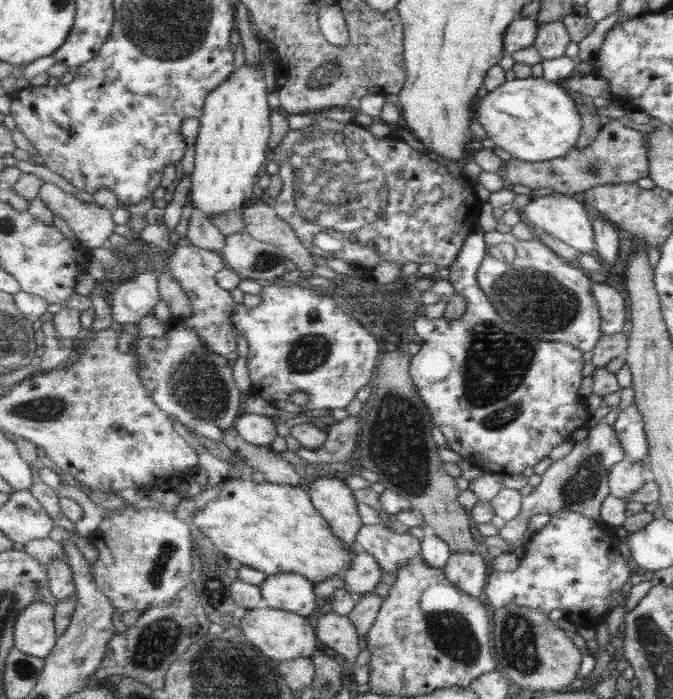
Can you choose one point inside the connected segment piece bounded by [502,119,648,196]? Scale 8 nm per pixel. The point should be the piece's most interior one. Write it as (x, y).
(617, 155)

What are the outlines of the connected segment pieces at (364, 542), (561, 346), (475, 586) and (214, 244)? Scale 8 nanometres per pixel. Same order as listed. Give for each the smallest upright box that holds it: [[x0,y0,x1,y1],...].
[[356,525,422,572],[410,224,592,474],[444,550,489,597],[187,207,226,252]]

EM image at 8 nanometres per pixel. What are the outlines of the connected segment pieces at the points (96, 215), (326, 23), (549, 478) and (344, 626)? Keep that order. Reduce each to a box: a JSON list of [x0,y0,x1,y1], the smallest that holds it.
[[39,183,115,251],[319,2,351,46],[499,423,626,552],[313,611,361,668]]

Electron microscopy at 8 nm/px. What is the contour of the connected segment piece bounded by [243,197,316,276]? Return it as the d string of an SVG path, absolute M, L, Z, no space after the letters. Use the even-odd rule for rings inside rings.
M260 197L249 208L243 210L246 232L259 240L273 243L302 272L302 275L315 275L315 260L308 244L286 220L276 211L276 207L263 202Z

